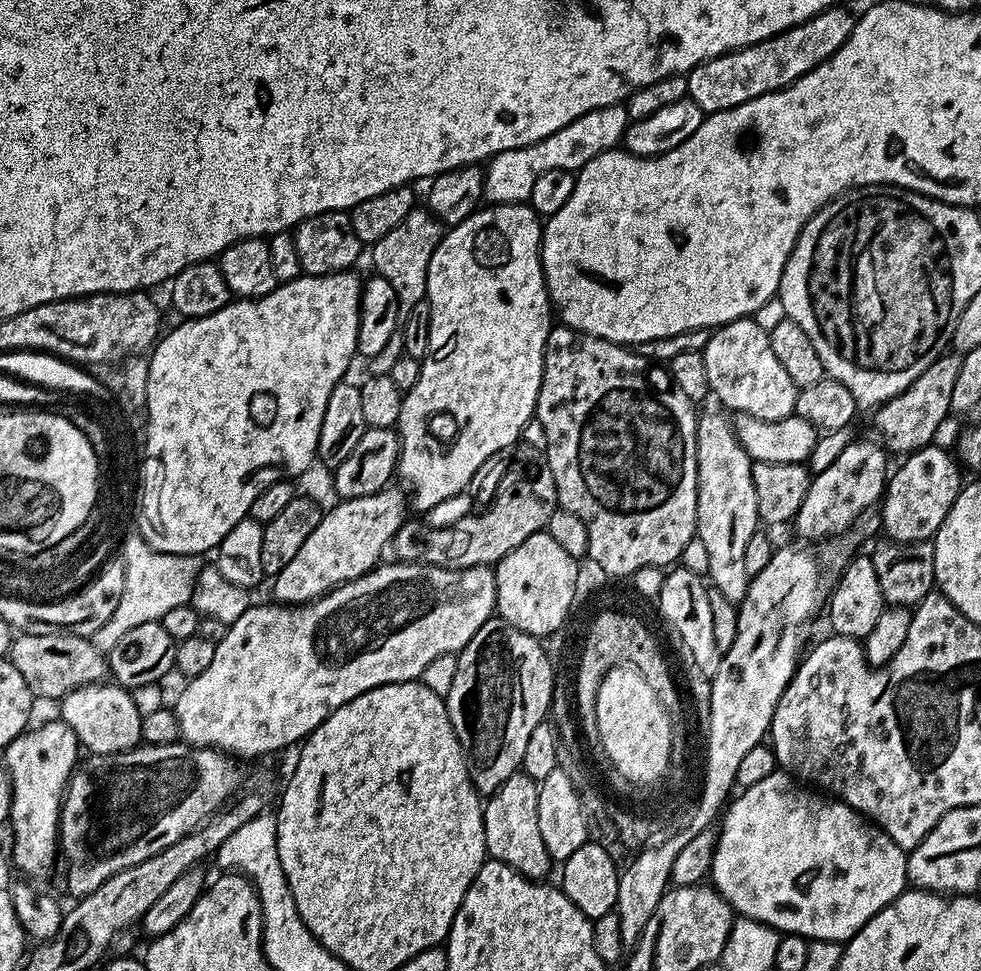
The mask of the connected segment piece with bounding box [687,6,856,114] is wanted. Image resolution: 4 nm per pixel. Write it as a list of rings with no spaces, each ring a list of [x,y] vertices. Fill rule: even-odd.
[[[843,6],[827,8],[806,22],[762,42],[710,58],[687,73],[687,99],[698,102],[704,113],[711,114],[742,106],[742,102],[750,102],[767,92],[777,92],[826,62],[826,58],[834,55],[844,45],[846,38],[850,38],[855,25],[856,16],[848,13]]]

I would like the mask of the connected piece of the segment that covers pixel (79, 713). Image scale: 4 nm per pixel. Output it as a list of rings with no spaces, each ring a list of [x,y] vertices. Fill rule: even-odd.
[[[115,682],[87,684],[67,692],[59,701],[59,719],[76,732],[76,739],[89,749],[89,753],[108,756],[112,752],[129,752],[137,747],[142,740],[142,722],[144,717],[138,714],[134,706],[131,691],[121,688]]]

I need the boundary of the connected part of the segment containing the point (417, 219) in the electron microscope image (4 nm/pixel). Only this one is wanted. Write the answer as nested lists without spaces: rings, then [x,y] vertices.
[[[417,206],[390,230],[390,234],[382,234],[376,244],[371,245],[372,264],[375,275],[386,278],[390,286],[394,286],[394,294],[398,298],[398,306],[401,313],[406,313],[418,302],[426,299],[428,294],[428,271],[430,270],[430,258],[434,258],[434,250],[446,231],[427,207]]]

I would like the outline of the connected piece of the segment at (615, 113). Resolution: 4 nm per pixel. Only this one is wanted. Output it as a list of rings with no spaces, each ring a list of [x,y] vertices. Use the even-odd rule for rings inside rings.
[[[626,103],[611,104],[574,118],[574,122],[562,126],[562,130],[554,130],[554,134],[530,146],[502,150],[487,161],[484,168],[484,200],[489,205],[527,202],[530,190],[534,190],[534,182],[538,182],[538,177],[546,174],[546,170],[579,172],[586,166],[586,162],[590,162],[598,154],[613,151],[623,141],[629,123]]]

